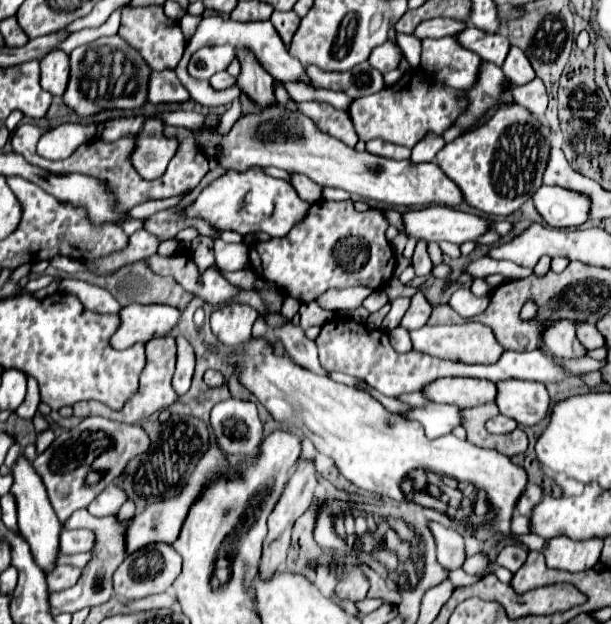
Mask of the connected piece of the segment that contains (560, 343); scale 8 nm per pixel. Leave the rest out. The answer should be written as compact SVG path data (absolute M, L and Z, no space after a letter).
M560 319L544 325L544 331L540 337L542 337L542 343L548 347L548 351L554 355L560 355L566 359L584 355L584 347L576 339L574 323L568 319Z

